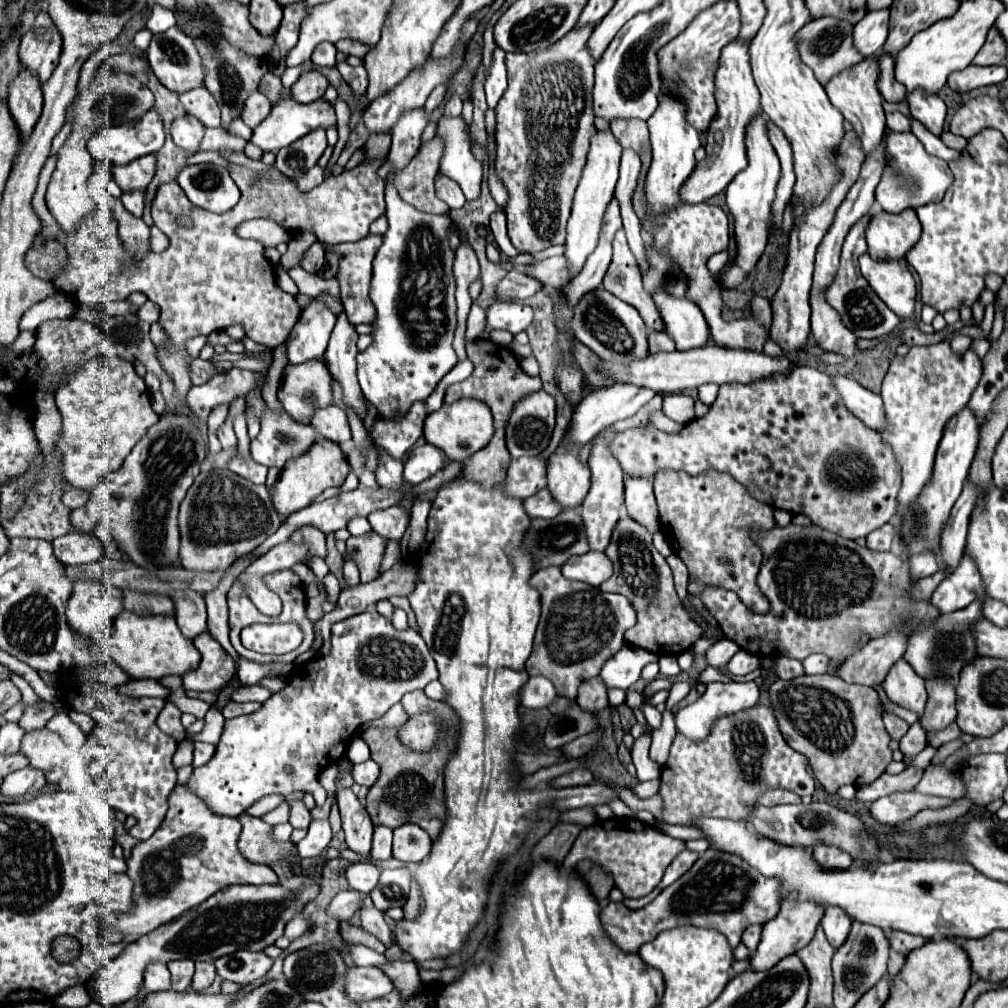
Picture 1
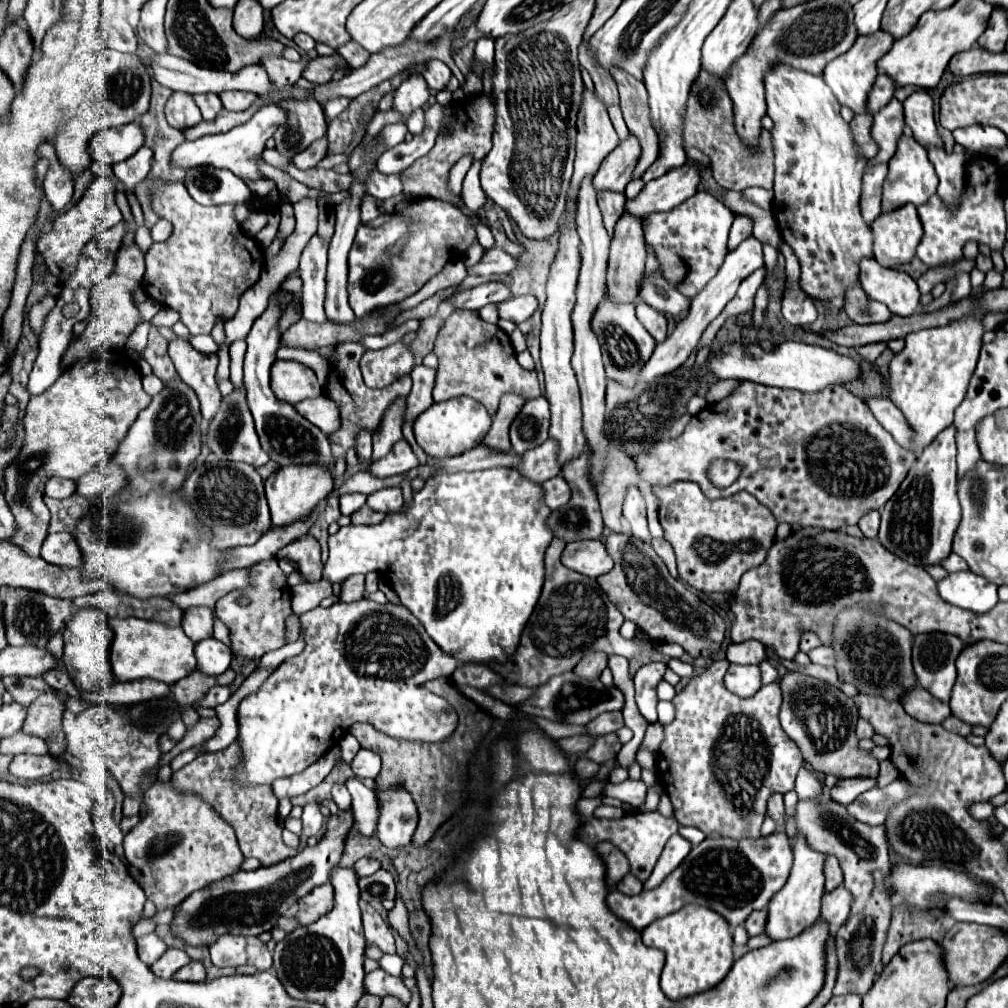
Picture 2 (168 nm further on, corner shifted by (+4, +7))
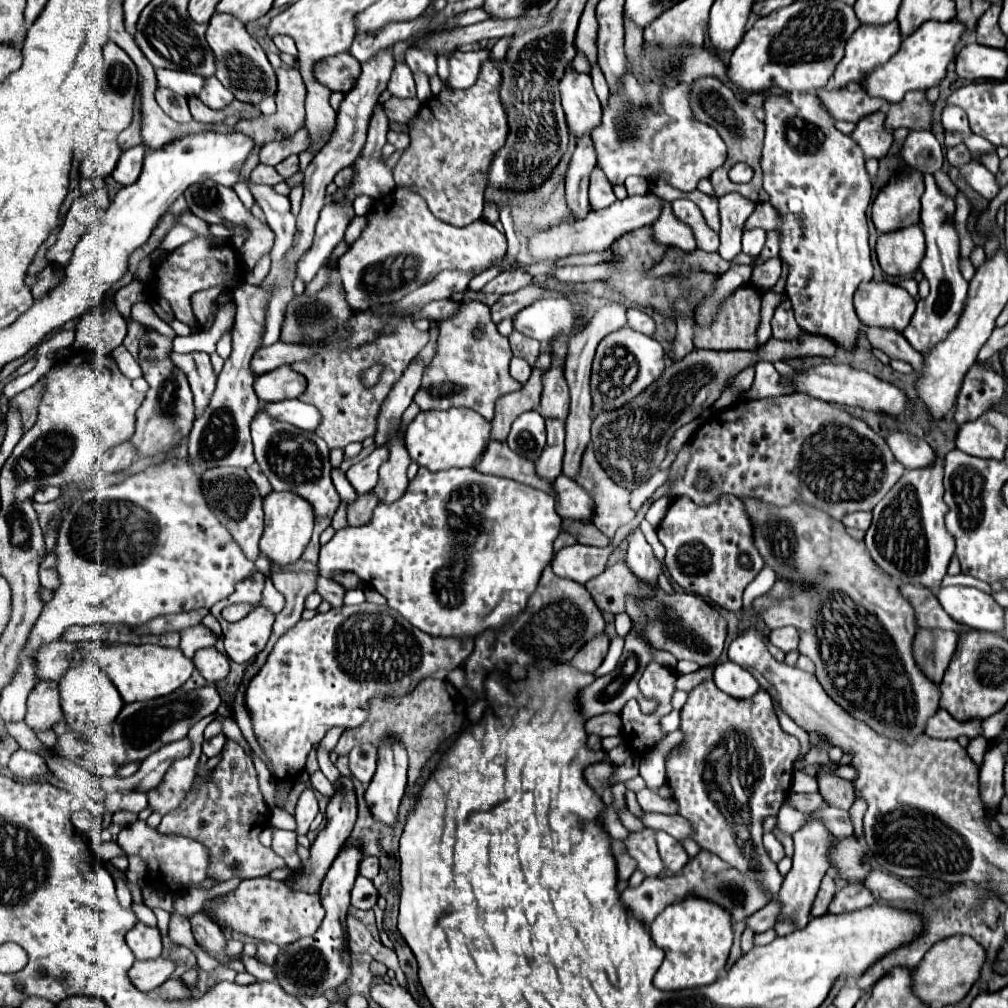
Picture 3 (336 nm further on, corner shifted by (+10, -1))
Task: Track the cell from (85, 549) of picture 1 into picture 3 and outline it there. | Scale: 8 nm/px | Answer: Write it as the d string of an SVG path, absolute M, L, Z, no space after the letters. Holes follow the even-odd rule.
M50 553L40 563L40 585L50 591L54 591L54 587L58 587L58 575L54 575L54 553Z

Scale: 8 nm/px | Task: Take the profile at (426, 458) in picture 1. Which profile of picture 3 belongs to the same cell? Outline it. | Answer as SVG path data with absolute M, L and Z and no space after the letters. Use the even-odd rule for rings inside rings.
M376 447L368 457L364 457L360 463L352 465L346 471L346 479L354 487L358 495L370 493L378 483L378 467L388 459L386 447Z

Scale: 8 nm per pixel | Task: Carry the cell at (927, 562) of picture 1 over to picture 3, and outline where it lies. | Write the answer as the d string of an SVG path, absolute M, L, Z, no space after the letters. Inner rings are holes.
M960 573L956 576L945 575L944 581L942 581L942 585L959 585L959 586L975 587L990 595L992 595L993 593L988 583L980 581L964 573Z

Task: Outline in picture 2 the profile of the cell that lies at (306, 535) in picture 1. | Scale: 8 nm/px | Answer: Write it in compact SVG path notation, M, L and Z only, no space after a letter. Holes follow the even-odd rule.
M304 535L302 539L296 539L278 551L278 559L292 563L294 569L306 581L320 581L322 571L320 555L322 555L320 543L312 535Z

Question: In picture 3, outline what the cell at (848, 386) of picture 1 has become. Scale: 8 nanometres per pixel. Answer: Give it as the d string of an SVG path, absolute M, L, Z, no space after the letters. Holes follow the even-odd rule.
M890 433L886 437L886 443L894 457L906 467L906 469L924 469L934 465L936 453L932 453L932 447L910 433Z

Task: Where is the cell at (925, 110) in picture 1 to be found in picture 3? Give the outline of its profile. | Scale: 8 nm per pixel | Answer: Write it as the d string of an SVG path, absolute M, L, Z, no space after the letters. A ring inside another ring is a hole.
M910 131L898 157L904 165L920 173L934 173L942 167L944 161L942 147L930 131Z

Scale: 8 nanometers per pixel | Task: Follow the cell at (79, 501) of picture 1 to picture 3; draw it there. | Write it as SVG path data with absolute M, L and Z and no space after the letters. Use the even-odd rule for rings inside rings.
M42 487L42 489L36 491L34 501L38 501L38 503L50 503L50 501L58 499L60 495L62 495L62 491L58 487Z

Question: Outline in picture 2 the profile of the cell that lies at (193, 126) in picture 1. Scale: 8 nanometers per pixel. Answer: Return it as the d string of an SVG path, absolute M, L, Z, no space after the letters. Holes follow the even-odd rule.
M174 93L166 103L166 121L174 129L190 129L202 121L200 109L188 93Z

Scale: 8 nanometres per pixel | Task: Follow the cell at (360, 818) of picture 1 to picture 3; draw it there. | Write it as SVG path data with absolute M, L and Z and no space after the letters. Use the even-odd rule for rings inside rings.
M322 771L312 773L312 775L310 775L310 783L312 783L312 787L314 787L316 791L320 791L322 795L326 795L326 797L334 795L334 785L324 777Z

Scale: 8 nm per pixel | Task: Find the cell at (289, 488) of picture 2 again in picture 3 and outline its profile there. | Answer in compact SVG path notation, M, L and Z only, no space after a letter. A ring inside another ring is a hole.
M272 491L264 499L264 535L260 539L260 551L278 565L296 563L306 549L314 527L312 507L294 493L276 493Z

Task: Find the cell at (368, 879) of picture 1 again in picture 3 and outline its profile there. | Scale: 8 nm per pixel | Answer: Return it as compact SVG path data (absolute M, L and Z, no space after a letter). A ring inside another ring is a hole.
M364 857L360 863L360 875L364 875L366 879L374 879L378 875L378 869L380 869L378 857Z

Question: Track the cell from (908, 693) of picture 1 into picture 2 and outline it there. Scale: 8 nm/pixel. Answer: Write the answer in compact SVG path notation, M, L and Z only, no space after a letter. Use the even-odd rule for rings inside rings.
M914 687L912 691L904 693L904 699L900 699L900 703L908 715L916 717L922 723L940 723L950 715L950 707L936 701L936 697L932 697L922 687Z

